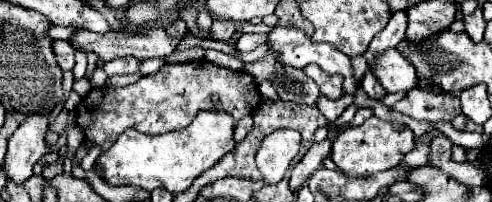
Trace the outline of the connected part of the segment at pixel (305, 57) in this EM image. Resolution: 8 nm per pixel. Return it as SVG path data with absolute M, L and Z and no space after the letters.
M276 27L268 33L268 43L274 51L280 53L282 63L304 69L310 63L316 63L326 73L342 75L344 77L344 93L354 95L360 81L350 71L350 57L336 51L330 43L314 43L310 37L306 37L300 29L288 29L288 27Z

